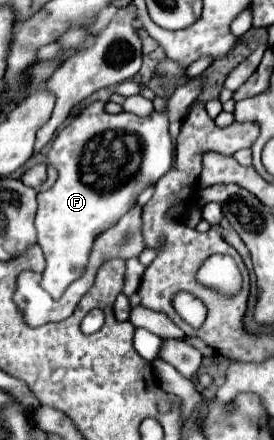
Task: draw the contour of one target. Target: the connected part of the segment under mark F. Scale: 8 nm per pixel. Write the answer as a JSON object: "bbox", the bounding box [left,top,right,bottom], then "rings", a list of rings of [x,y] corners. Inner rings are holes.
{"bbox":[37,102,173,299],"rings":[[[103,102],[89,104],[79,116],[65,126],[53,146],[49,150],[47,162],[57,170],[57,182],[43,194],[37,194],[37,244],[43,248],[47,268],[43,272],[41,286],[58,299],[62,296],[67,286],[75,282],[87,268],[87,260],[91,254],[91,246],[99,234],[107,228],[117,224],[117,220],[129,212],[139,194],[149,186],[155,184],[173,164],[173,140],[169,136],[169,120],[167,112],[153,112],[149,118],[137,118],[131,112],[121,114],[107,114],[103,112]]]}

